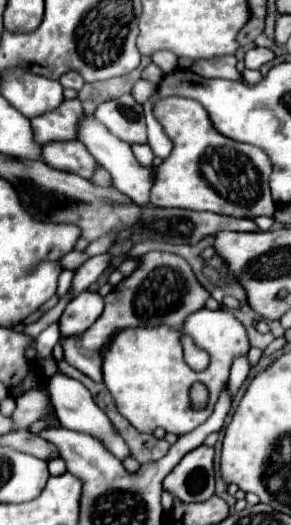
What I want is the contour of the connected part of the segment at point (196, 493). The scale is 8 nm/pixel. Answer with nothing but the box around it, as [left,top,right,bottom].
[164,446,214,502]

